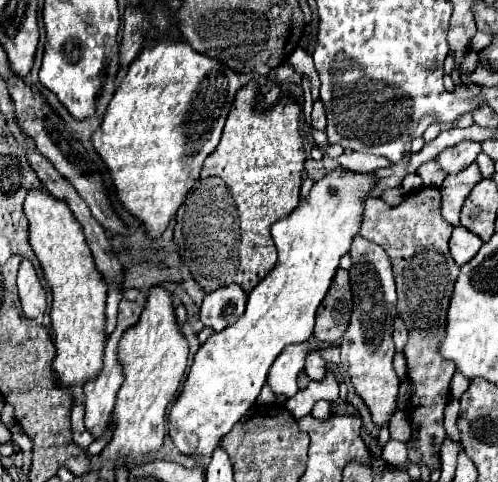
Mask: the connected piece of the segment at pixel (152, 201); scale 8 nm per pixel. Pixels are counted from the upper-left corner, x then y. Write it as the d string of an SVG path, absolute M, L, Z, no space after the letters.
M165 40L165 44L157 44L157 48L145 48L127 68L121 86L107 106L103 124L91 136L91 142L111 174L121 206L141 222L151 240L157 240L167 230L193 182L199 180L205 158L219 144L225 118L239 88L241 82L235 72L223 70L217 60L201 56L189 48L187 42Z

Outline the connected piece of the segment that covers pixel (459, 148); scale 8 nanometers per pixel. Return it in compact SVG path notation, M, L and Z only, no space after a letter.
M461 140L461 144L451 146L445 152L441 152L441 156L437 156L437 162L441 164L441 168L447 174L457 174L457 172L465 170L471 162L475 162L479 152L481 152L481 144L479 142Z

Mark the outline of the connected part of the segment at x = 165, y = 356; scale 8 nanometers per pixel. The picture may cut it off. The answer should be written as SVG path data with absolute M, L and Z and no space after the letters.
M155 286L147 296L141 320L121 338L119 360L123 364L125 382L117 392L117 404L113 410L113 440L105 446L97 460L105 461L105 456L108 460L128 460L137 454L157 452L163 446L165 410L185 374L187 356L189 346L177 326L171 294L165 288Z

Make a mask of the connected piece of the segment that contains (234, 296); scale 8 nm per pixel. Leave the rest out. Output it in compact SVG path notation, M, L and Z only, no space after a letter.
M237 284L225 286L205 296L199 318L205 326L213 328L215 332L221 332L227 326L235 324L239 316L243 316L245 304L247 304L247 294L241 288L237 288Z

